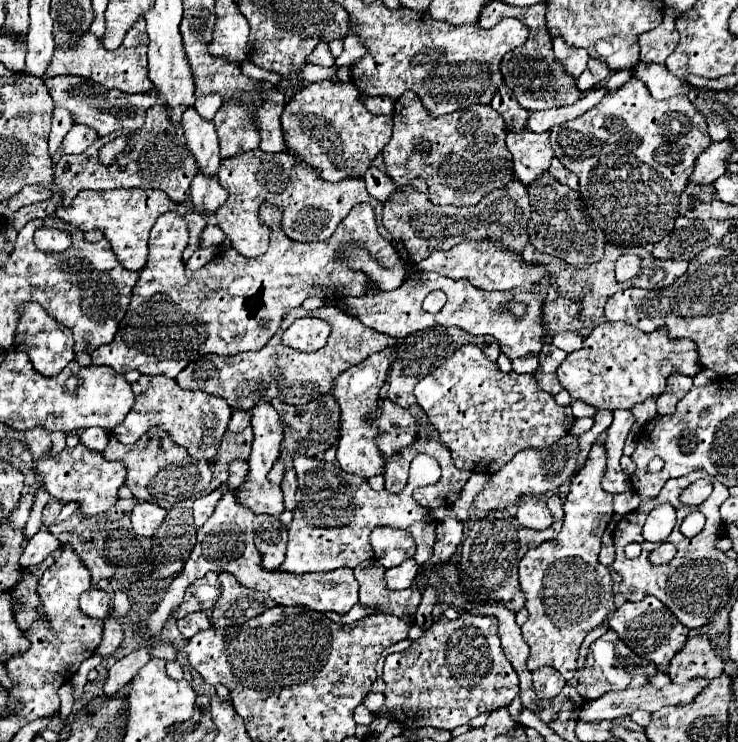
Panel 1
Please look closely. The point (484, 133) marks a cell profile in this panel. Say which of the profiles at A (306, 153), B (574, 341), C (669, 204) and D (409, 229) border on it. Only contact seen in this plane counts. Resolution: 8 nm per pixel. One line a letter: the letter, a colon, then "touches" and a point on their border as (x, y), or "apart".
A: touches (391, 134)
B: apart
C: touches (510, 154)
D: touches (451, 204)

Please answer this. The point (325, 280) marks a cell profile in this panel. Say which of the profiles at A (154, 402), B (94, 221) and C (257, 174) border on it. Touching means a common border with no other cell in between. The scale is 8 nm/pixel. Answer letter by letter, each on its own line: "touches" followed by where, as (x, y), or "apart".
A: touches (159, 374)
B: touches (152, 227)
C: touches (302, 241)

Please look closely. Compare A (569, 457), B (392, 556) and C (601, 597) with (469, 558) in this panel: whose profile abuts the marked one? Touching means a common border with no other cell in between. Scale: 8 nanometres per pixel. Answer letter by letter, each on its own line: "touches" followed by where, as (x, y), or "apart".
A: touches (496, 509)
B: apart
C: touches (522, 557)

